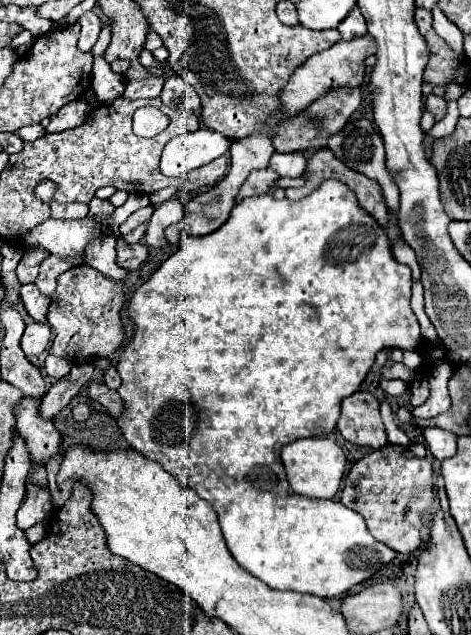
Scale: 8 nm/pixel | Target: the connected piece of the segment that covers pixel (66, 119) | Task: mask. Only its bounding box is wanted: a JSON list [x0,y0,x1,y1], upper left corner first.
[46,100,88,132]

